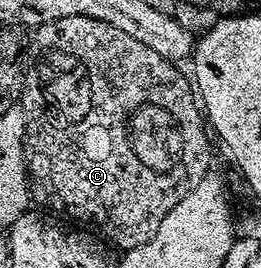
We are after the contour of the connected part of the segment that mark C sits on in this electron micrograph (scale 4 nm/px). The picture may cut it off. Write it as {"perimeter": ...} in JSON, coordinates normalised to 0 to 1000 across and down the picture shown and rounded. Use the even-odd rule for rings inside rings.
{"perimeter":[[[253,63],[230,78],[192,78],[180,93],[153,93],[130,112],[130,123],[134,157],[126,157],[123,168],[115,157],[96,183],[96,269],[88,280],[88,358],[80,366],[80,418],[103,437],[96,515],[100,638],[111,649],[130,739],[138,728],[157,761],[184,765],[188,776],[215,780],[218,791],[245,795],[257,810],[276,810],[276,817],[287,821],[276,828],[299,832],[307,843],[330,847],[337,858],[368,854],[368,862],[349,862],[375,873],[383,888],[391,888],[387,881],[414,884],[414,892],[456,925],[456,937],[540,922],[571,892],[586,892],[602,847],[617,847],[617,817],[632,817],[632,802],[648,802],[648,787],[663,787],[663,772],[678,772],[678,757],[693,757],[693,743],[709,743],[709,728],[724,728],[724,713],[739,713],[762,690],[782,687],[785,664],[801,646],[801,634],[793,634],[808,616],[808,526],[793,515],[793,496],[801,504],[801,481],[785,463],[782,425],[770,418],[766,396],[755,388],[755,362],[739,343],[736,306],[720,299],[720,291],[716,302],[701,291],[701,272],[686,261],[690,246],[682,239],[644,228],[640,216],[621,213],[617,205],[602,205],[602,190],[556,175],[556,160],[525,160],[525,146],[510,146],[510,131],[479,131],[479,116],[448,116],[448,101],[433,101],[387,71],[356,71],[352,63]]]}

